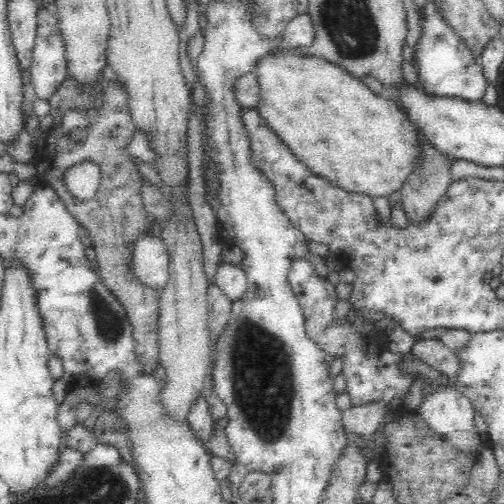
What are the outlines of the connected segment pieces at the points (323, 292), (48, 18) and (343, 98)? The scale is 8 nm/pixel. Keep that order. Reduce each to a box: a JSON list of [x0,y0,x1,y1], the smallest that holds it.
[[287,258,451,408],[30,8,67,99],[252,49,415,196]]

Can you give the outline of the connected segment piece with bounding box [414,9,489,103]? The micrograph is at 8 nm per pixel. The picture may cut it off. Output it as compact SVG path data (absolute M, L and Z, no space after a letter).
M425 9L428 22L422 22L422 43L416 48L415 62L420 71L420 79L426 87L426 94L438 98L462 99L468 102L482 102L489 82L483 75L482 65L471 56L469 48L462 42L437 12Z

